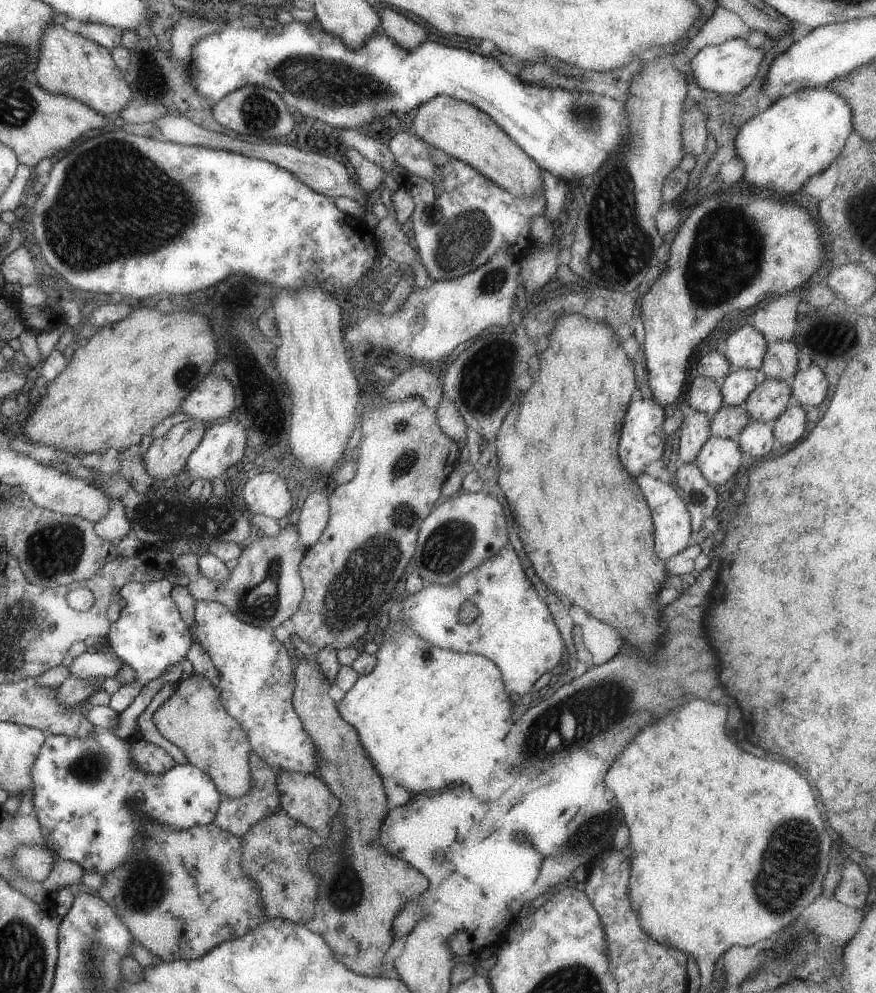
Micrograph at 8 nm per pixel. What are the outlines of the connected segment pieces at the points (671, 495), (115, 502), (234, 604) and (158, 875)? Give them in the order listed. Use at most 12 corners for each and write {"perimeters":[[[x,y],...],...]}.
{"perimeters":[[[643,472],[637,484],[652,519],[653,553],[664,562],[691,534],[683,498]],[[107,496],[104,516],[93,523],[99,539],[115,545],[129,534],[122,501]],[[297,523],[243,545],[223,581],[198,576],[216,601],[272,632],[299,605],[305,548]],[[158,825],[97,891],[163,961],[267,920],[239,837]]]}

